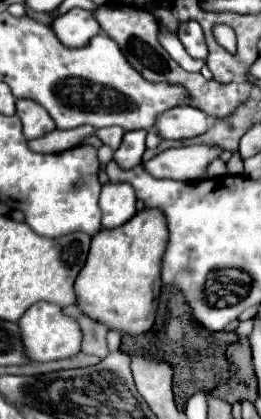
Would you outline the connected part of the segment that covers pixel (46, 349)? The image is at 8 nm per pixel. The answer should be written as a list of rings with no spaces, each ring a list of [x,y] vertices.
[[[37,302],[23,314],[19,324],[25,354],[31,358],[31,362],[51,362],[81,352],[81,328],[75,322],[75,318],[63,314],[61,306],[55,306],[51,302]]]

